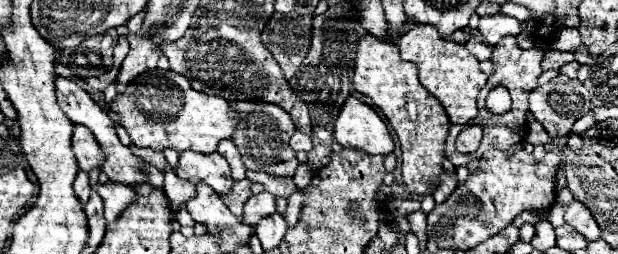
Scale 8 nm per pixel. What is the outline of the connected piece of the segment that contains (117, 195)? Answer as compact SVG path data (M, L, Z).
M99 171L89 172L90 185L94 190L100 190L100 194L102 194L106 222L116 222L116 218L122 214L122 210L126 210L128 204L132 204L132 196L138 196L138 194L134 188L128 188L122 184L114 184L114 182L98 184Z

